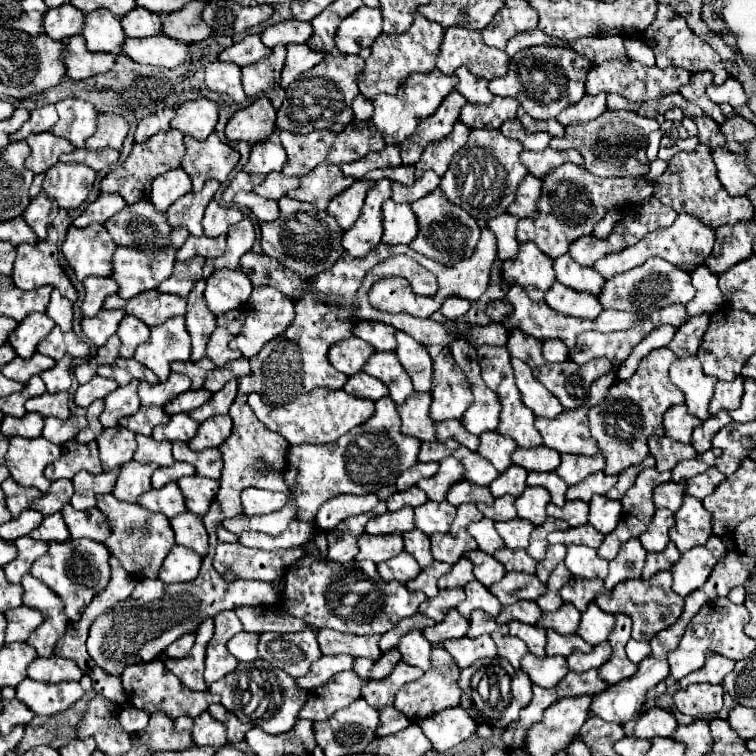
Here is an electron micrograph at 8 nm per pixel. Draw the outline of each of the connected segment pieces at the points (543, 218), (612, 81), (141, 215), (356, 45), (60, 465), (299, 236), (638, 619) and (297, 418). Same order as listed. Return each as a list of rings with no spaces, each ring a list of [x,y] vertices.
[[[562,164],[560,168],[550,172],[542,182],[542,196],[538,200],[538,218],[536,220],[522,218],[518,222],[516,238],[520,244],[534,242],[546,256],[556,260],[558,256],[568,252],[568,246],[574,240],[592,234],[594,224],[600,218],[604,218],[608,208],[614,208],[616,204],[632,206],[650,196],[652,196],[652,184],[648,178],[598,178],[576,164]]]
[[[610,60],[606,64],[594,66],[588,72],[586,80],[586,94],[600,94],[600,92],[614,92],[620,94],[632,102],[650,102],[650,100],[660,100],[662,96],[668,96],[670,92],[678,92],[682,84],[690,82],[690,72],[682,68],[666,68],[658,70],[656,66],[646,68],[634,60]]]
[[[140,200],[126,206],[110,220],[106,220],[106,230],[114,238],[116,246],[134,248],[140,252],[162,252],[170,244],[172,228],[168,216],[160,214],[150,200]]]
[[[362,6],[354,14],[350,14],[350,18],[342,20],[342,24],[336,32],[336,48],[344,54],[360,52],[359,55],[366,60],[371,54],[372,42],[380,34],[382,34],[380,8]]]
[[[70,440],[62,446],[62,456],[48,464],[44,474],[48,480],[58,480],[58,478],[72,478],[76,472],[86,470],[92,474],[102,472],[102,464],[98,460],[98,446],[94,442],[82,444],[76,440]]]
[[[284,196],[280,200],[280,218],[274,222],[262,222],[262,250],[264,254],[282,260],[286,268],[294,270],[302,278],[314,278],[320,272],[332,268],[342,256],[342,228],[328,212],[318,212],[312,204]]]
[[[658,572],[650,580],[642,580],[642,578],[624,580],[620,584],[616,584],[616,588],[610,594],[598,594],[594,602],[604,612],[628,610],[624,614],[628,614],[632,620],[631,637],[638,641],[650,641],[654,634],[668,628],[670,624],[674,624],[680,618],[682,608],[684,608],[684,598],[672,590],[672,574],[670,572]]]
[[[314,388],[314,392],[306,392],[284,406],[268,406],[262,402],[258,394],[250,394],[248,404],[254,410],[256,418],[264,422],[268,430],[282,434],[292,446],[336,442],[342,434],[350,432],[354,426],[364,424],[374,414],[376,408],[372,400],[362,400],[346,394],[344,390],[332,388]]]

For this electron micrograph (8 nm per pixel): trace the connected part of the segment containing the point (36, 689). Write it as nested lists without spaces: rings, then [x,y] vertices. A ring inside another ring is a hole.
[[[26,678],[22,680],[22,684],[18,684],[16,696],[38,716],[48,716],[70,708],[76,700],[84,696],[84,690],[80,682],[46,684]]]

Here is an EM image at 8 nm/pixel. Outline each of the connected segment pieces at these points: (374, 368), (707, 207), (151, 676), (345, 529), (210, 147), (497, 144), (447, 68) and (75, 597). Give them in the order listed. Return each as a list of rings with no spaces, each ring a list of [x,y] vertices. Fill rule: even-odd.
[[[374,352],[364,366],[364,372],[382,380],[388,386],[390,398],[396,404],[404,404],[414,394],[412,380],[410,380],[408,372],[402,368],[402,364],[394,352],[386,352],[386,354]]]
[[[698,144],[696,152],[686,154],[678,152],[668,160],[668,170],[654,182],[654,198],[662,204],[674,208],[678,214],[690,214],[704,224],[710,224],[710,228],[718,228],[722,224],[736,224],[736,222],[750,222],[754,218],[754,208],[746,196],[732,198],[728,196],[726,188],[722,188],[714,160],[710,156],[710,148],[704,144]]]
[[[152,660],[148,664],[128,666],[122,672],[122,686],[124,686],[124,692],[126,692],[132,706],[146,710],[148,714],[162,712],[162,714],[170,716],[170,720],[176,720],[182,714],[192,716],[192,718],[200,716],[202,712],[208,710],[210,704],[220,702],[218,694],[210,694],[208,690],[206,692],[194,692],[194,690],[188,690],[186,686],[182,686],[182,682],[172,672],[164,670],[162,660]]]
[[[380,510],[362,514],[362,516],[352,516],[350,520],[342,520],[342,524],[338,524],[334,530],[330,530],[326,534],[328,560],[340,562],[340,564],[348,564],[350,560],[354,560],[354,556],[358,554],[358,536],[362,536],[366,522],[376,514],[380,514]]]
[[[210,134],[202,142],[186,136],[184,144],[186,154],[182,158],[182,168],[192,178],[194,192],[198,192],[210,178],[224,182],[240,160],[240,154],[228,144],[220,142],[216,134]]]
[[[488,128],[472,130],[468,136],[468,142],[452,156],[450,168],[440,182],[442,194],[450,202],[458,204],[460,208],[466,208],[466,212],[470,212],[478,220],[486,220],[506,212],[506,208],[516,198],[518,184],[528,174],[528,170],[518,158],[520,152],[522,152],[522,144],[516,140],[504,138],[500,130],[488,130]],[[454,178],[474,178],[476,182],[472,188],[468,188],[468,194],[466,194],[466,190],[460,190],[460,186],[454,184]]]
[[[452,26],[446,30],[436,68],[444,74],[454,74],[456,68],[466,66],[474,76],[492,80],[508,72],[508,54],[482,44],[480,30]]]
[[[82,538],[82,540],[66,540],[62,544],[50,542],[48,544],[48,552],[32,564],[30,574],[34,578],[42,580],[52,592],[56,592],[62,598],[66,616],[72,622],[76,622],[82,616],[84,608],[94,598],[94,594],[98,594],[106,586],[106,582],[110,580],[108,558],[110,558],[108,548],[104,544],[94,542],[94,540],[88,540],[88,538]]]

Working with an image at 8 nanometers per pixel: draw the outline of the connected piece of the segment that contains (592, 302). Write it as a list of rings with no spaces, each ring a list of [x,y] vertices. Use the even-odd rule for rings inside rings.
[[[554,282],[552,288],[546,292],[544,302],[558,314],[564,316],[576,316],[576,318],[590,318],[594,320],[600,312],[602,306],[598,302],[598,298],[584,294],[584,292],[576,292],[572,288],[566,288],[560,282]]]

